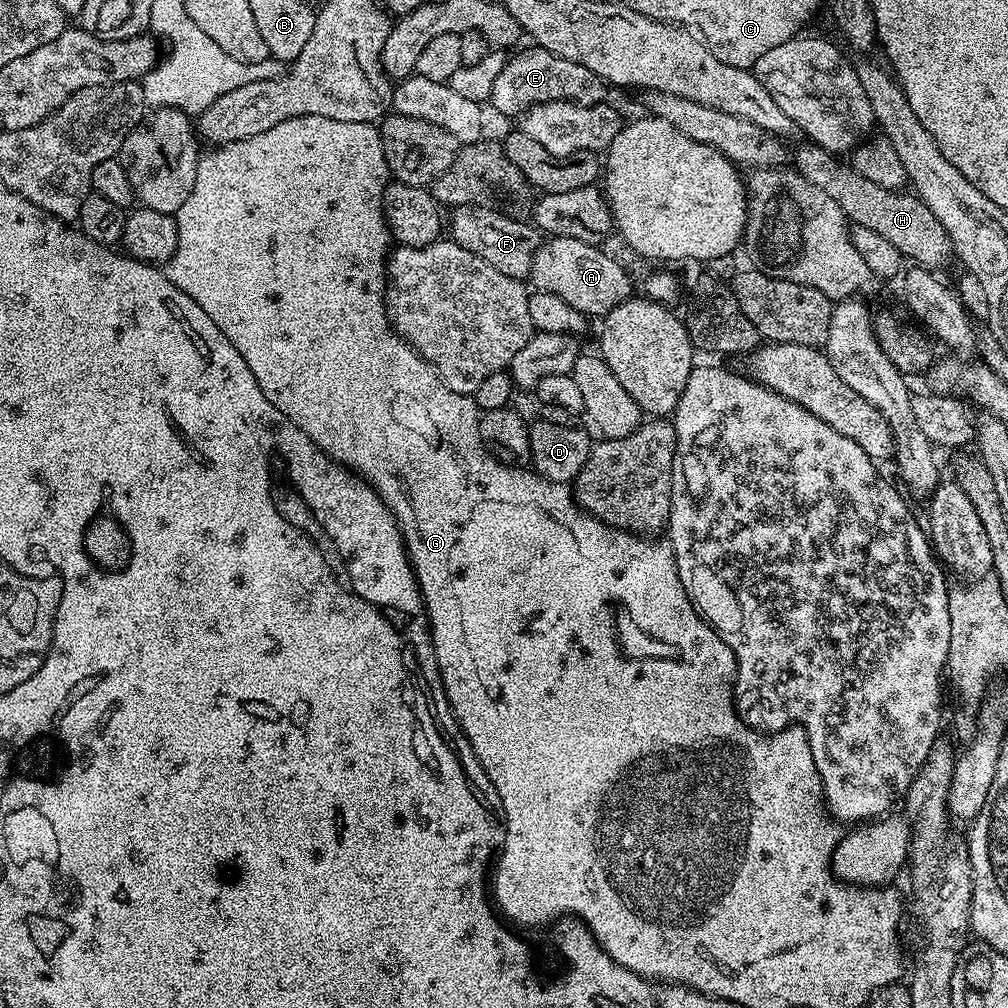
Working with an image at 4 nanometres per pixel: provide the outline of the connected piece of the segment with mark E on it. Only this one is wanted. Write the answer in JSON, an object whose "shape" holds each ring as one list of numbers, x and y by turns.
{"shape":[[521,47,517,56,509,55,506,66,502,66,498,78,494,81,490,104,502,115,516,118,536,104,545,104,551,100,572,100,576,104,603,104,609,99,609,85,605,84,602,78,598,78,594,70,586,70,586,66,578,66,578,62,558,58,558,54,550,54,550,50,545,48,531,47]]}

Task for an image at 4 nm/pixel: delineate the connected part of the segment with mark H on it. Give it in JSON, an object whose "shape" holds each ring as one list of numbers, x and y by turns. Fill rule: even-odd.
{"shape":[[804,142,797,152,794,152,794,168,805,176,818,190,824,191,829,198,834,198,853,225,866,228,873,237,881,236,900,251,905,261,913,260,913,265,929,270,941,270,948,263,953,263,954,253,948,231,934,218,934,210,926,206,924,201,915,194,904,190,889,190,878,186,878,182,870,182,870,178,862,178,843,159,837,158,824,148,811,142]]}

